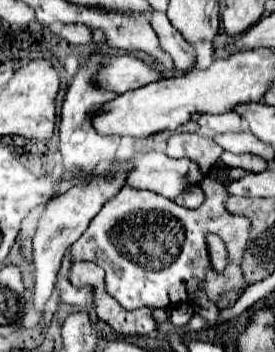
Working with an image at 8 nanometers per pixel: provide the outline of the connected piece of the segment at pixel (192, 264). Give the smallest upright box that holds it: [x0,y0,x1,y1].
[70,176,248,310]

